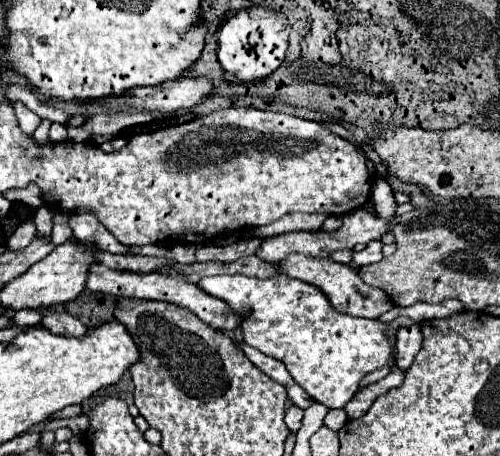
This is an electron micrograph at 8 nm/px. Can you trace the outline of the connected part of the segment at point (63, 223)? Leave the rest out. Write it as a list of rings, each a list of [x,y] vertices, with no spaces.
[[[55,212],[55,216],[53,216],[53,230],[51,230],[51,238],[53,238],[53,242],[55,242],[57,246],[71,238],[69,214],[65,214],[65,212]]]

